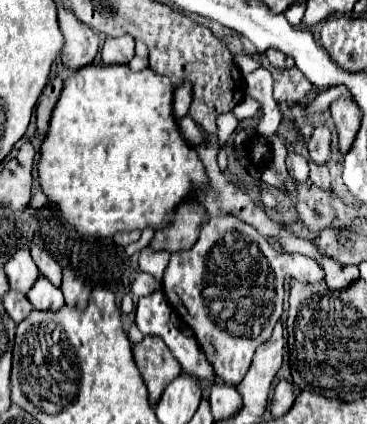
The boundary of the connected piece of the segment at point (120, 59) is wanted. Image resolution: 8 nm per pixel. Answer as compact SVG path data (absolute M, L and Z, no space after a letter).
M123 35L117 39L107 39L101 49L101 59L105 65L113 63L129 63L135 57L135 39L131 35Z

